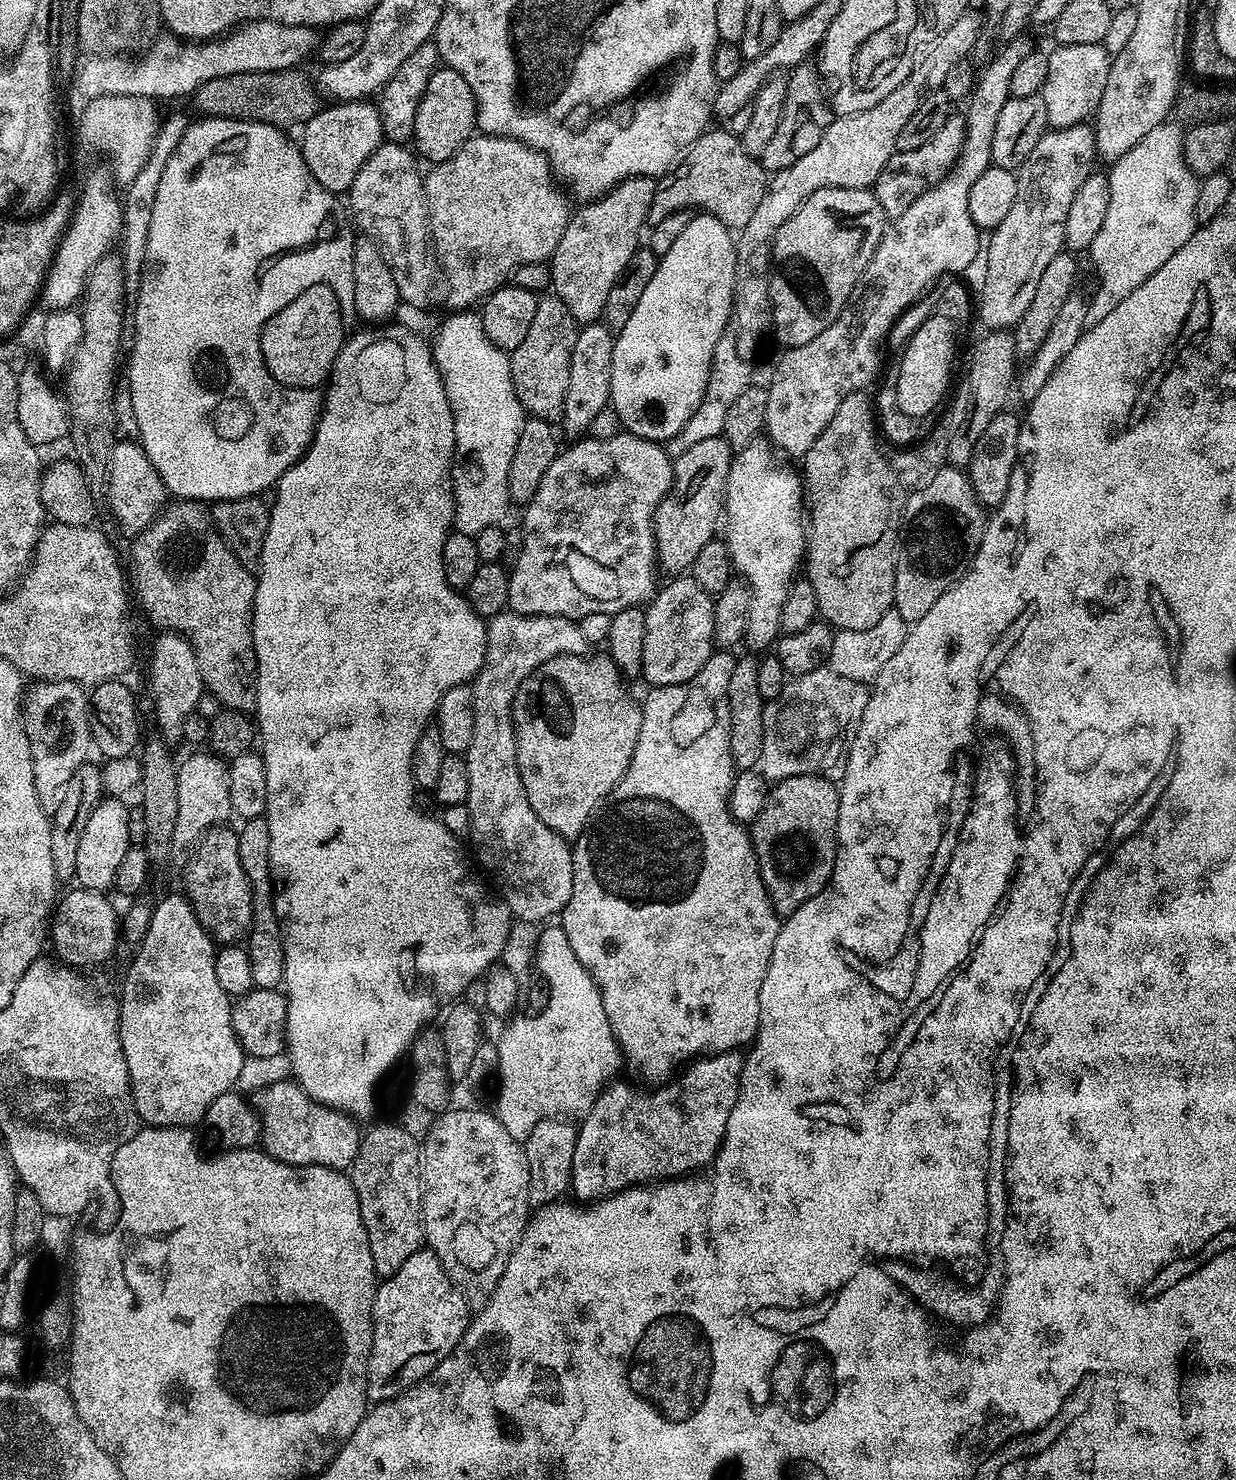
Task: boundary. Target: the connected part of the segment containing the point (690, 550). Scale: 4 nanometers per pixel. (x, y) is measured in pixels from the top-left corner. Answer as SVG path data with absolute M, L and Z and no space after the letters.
M718 435L695 443L686 454L674 460L672 488L657 506L655 522L656 556L663 571L665 568L672 572L668 574L687 573L702 546L717 535L716 523L722 520L726 478L733 455L732 447L724 441L723 435Z

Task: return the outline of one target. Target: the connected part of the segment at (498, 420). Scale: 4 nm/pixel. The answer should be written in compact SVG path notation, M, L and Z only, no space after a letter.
M456 310L440 324L436 341L431 341L432 357L440 371L440 377L454 414L454 434L456 435L456 458L452 466L452 489L456 499L455 531L476 537L487 528L495 528L508 512L508 504L513 503L508 489L510 482L510 462L514 462L514 446L518 446L518 434L526 413L512 381L512 361L509 353L502 351L490 338L482 326L482 318L476 310Z

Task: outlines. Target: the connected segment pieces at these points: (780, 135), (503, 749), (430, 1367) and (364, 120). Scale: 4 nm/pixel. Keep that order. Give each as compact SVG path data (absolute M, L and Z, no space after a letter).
M805 62L791 69L786 76L786 102L782 106L782 122L778 122L778 130L774 138L770 138L766 150L758 158L765 173L781 172L786 166L794 166L798 158L803 158L818 146L818 138L832 125L834 113L826 99L825 89L822 87L822 76L817 65Z
M505 610L498 615L491 617L487 621L488 637L486 638L486 654L484 655L484 665L476 679L471 681L470 687L472 690L472 697L474 698L474 738L470 742L466 759L468 761L468 773L470 774L470 794L468 795L468 809L470 810L470 818L472 819L472 835L470 843L476 847L476 856L480 859L480 864L489 872L490 875L496 879L496 884L499 895L502 897L509 910L511 910L513 917L517 921L525 924L539 925L540 920L548 920L551 916L559 917L563 913L566 902L570 902L570 894L574 886L574 866L572 865L572 850L569 841L565 840L563 836L559 836L554 830L550 830L550 826L546 826L534 814L534 810L530 806L530 802L524 793L522 786L522 778L518 774L518 762L516 761L516 731L512 725L512 703L518 694L520 687L525 679L532 675L537 668L541 668L546 662L550 662L559 656L586 656L589 655L590 646L586 642L586 638L582 638L582 630L579 623L575 620L567 620L565 616L523 616L511 610Z
M425 1246L420 1251L410 1254L410 1258L406 1258L406 1262L402 1262L402 1266L398 1266L398 1270L387 1278L379 1281L376 1289L376 1297L374 1298L374 1306L372 1307L372 1353L370 1354L370 1362L368 1363L368 1399L372 1402L383 1402L393 1400L399 1396L401 1392L412 1388L419 1380L426 1378L437 1366L446 1359L458 1346L458 1342L463 1338L464 1331L468 1329L470 1323L470 1309L463 1296L460 1294L459 1288L453 1284L452 1279L444 1273L444 1267L438 1257L432 1252L432 1249Z
M346 100L333 103L333 108L321 107L303 125L304 137L299 137L300 152L310 166L310 174L333 194L347 193L352 187L358 170L378 150L385 139L379 107L375 103L363 100Z

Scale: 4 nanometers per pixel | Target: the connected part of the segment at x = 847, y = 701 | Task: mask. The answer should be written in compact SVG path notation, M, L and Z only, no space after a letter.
M827 666L789 679L782 694L764 705L759 773L768 782L795 776L843 780L848 747L860 729L869 691L868 684L842 678L842 674Z

